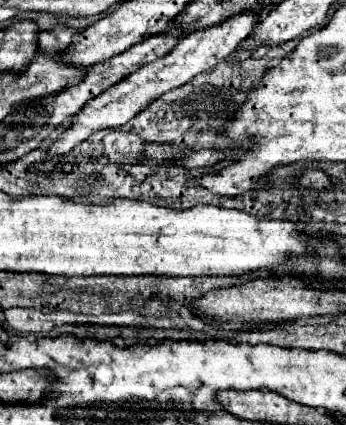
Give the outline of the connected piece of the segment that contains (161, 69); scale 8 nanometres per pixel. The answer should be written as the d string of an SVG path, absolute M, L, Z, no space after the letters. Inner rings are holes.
M240 12L240 14L230 16L222 24L208 26L204 30L196 30L196 32L188 34L184 40L180 40L176 44L176 48L172 52L168 52L166 56L162 56L162 58L158 58L158 60L154 60L150 64L144 64L140 70L136 70L128 78L124 78L116 86L108 88L104 94L90 100L82 108L82 112L72 118L70 126L64 132L60 132L58 136L54 136L52 146L48 150L48 156L52 158L52 156L68 154L78 142L86 140L94 130L120 128L122 124L126 124L130 118L134 118L142 108L146 108L160 94L164 94L164 92L168 92L172 88L178 88L178 86L186 84L188 80L192 80L196 74L208 72L216 64L224 62L238 48L238 44L242 40L246 40L254 32L256 24L258 24L258 14L256 12Z

